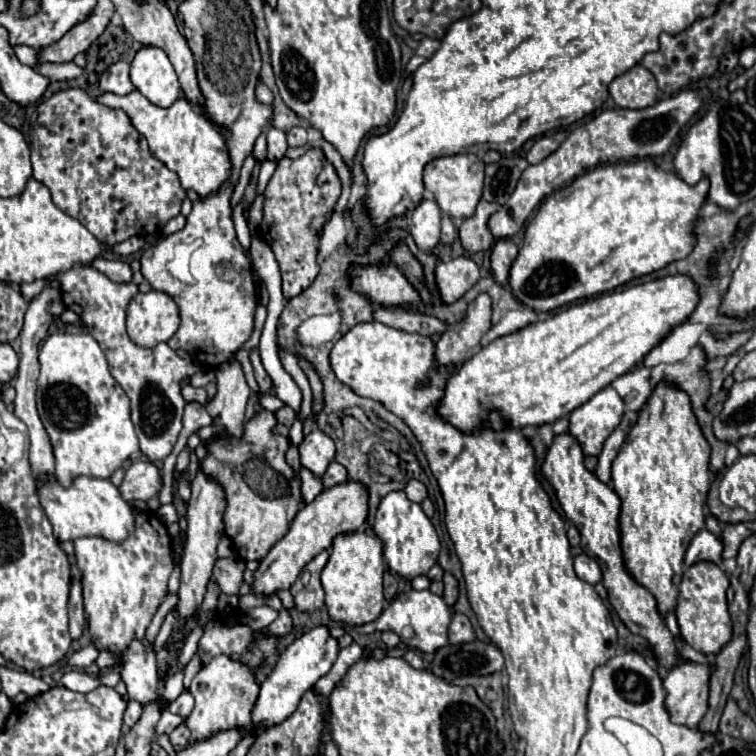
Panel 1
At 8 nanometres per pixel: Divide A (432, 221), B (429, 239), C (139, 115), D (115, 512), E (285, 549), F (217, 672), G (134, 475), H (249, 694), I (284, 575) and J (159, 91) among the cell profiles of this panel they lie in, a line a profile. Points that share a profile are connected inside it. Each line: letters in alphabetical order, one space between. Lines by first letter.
A B
C
D
E I
F H
G
J

